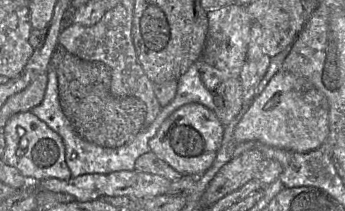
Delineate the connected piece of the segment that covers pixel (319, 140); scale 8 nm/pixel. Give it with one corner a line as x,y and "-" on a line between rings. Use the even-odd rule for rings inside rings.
280,70
255,97
234,131
237,144
259,141
298,153
319,149
329,134
329,104
311,82
294,73

